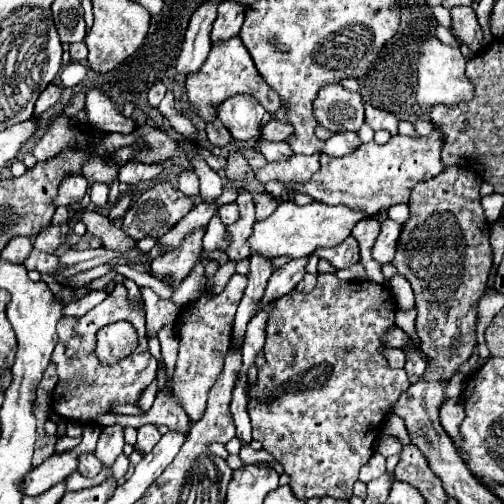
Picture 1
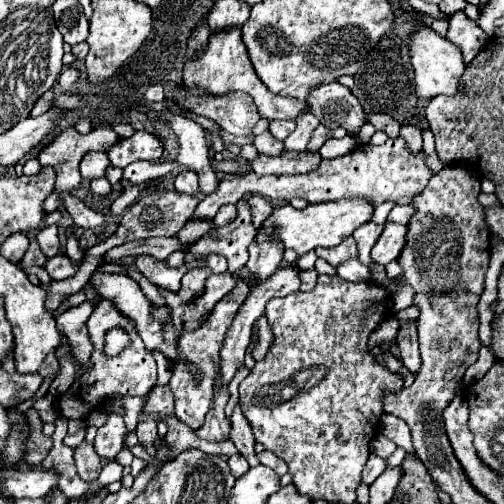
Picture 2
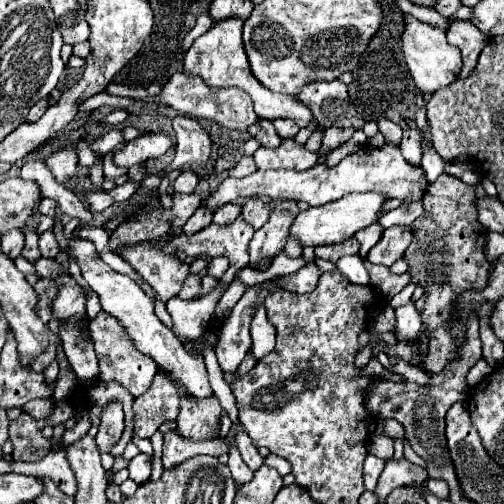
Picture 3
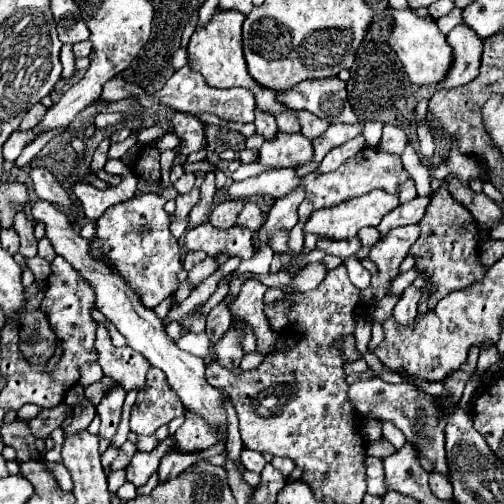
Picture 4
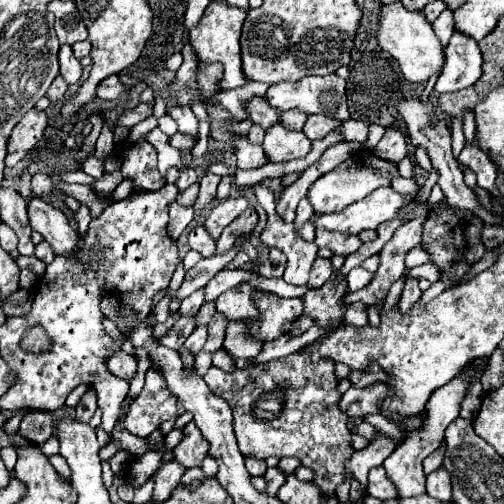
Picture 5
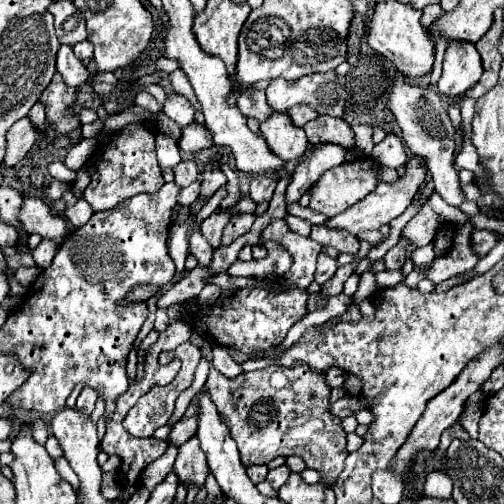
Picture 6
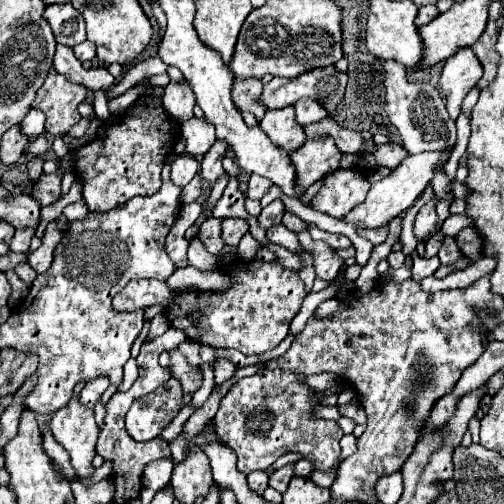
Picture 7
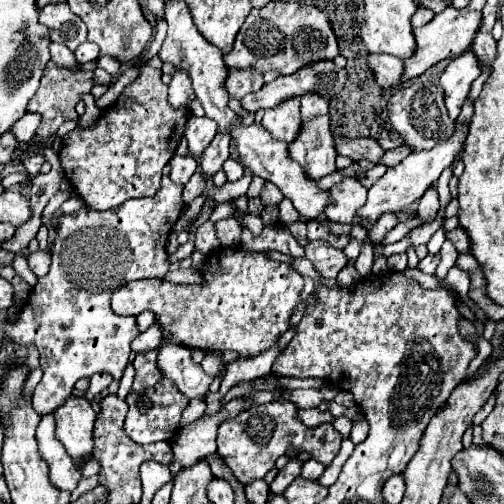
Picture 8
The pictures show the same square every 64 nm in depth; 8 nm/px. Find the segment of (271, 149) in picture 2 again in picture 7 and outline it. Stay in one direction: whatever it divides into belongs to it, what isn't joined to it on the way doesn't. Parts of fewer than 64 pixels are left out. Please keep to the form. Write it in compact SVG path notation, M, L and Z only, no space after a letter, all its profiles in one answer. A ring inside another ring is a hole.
M244 80L244 82L234 82L232 88L232 98L238 104L238 108L242 112L252 112L258 120L266 114L268 108L264 108L264 104L260 104L260 96L262 96L262 82L260 80Z

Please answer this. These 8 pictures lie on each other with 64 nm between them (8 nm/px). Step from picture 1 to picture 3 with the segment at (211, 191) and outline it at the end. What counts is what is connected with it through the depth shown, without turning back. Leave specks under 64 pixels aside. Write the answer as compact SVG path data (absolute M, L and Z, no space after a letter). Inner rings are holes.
M176 116L172 126L178 138L176 144L176 160L180 166L204 166L210 158L210 136L200 126L198 120L188 116Z

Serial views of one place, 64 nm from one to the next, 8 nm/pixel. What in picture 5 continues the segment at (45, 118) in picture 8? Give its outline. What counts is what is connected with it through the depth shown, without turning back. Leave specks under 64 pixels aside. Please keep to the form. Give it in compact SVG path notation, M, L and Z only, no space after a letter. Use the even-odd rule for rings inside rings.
M58 76L58 78L52 82L52 86L48 88L46 96L48 96L52 102L58 102L58 100L62 100L62 98L66 96L66 90L68 90L68 84L64 82L62 76Z

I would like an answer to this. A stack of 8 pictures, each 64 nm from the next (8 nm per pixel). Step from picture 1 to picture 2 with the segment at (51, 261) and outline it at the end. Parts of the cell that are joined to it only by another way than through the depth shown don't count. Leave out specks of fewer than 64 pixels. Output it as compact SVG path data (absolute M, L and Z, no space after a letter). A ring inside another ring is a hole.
M32 240L30 242L30 248L26 250L26 254L24 254L24 260L22 260L22 266L24 268L28 268L28 266L40 266L40 268L44 268L44 264L48 262L48 258L40 252L40 248L38 248L38 244L36 244L36 240Z

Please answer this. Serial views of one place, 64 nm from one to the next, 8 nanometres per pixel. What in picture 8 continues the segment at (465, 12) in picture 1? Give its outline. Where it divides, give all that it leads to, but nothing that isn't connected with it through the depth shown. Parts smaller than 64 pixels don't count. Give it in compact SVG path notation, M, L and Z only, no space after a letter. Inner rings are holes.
M466 50L464 54L456 56L450 60L450 64L446 66L446 70L440 76L440 86L444 90L444 100L446 100L446 108L452 120L458 118L460 108L470 92L470 84L480 76L480 66L476 56Z

